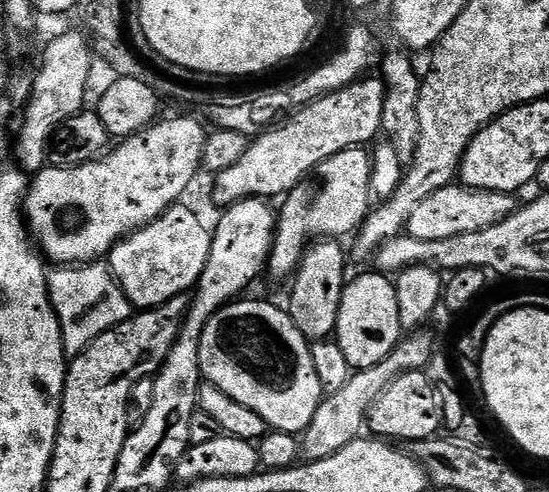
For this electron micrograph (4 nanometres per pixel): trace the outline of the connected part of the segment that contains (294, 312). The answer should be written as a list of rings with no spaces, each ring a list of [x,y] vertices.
[[[316,241],[304,253],[304,260],[292,283],[292,296],[286,302],[288,316],[309,341],[327,339],[338,325],[338,309],[346,286],[344,279],[344,251],[336,241]]]

